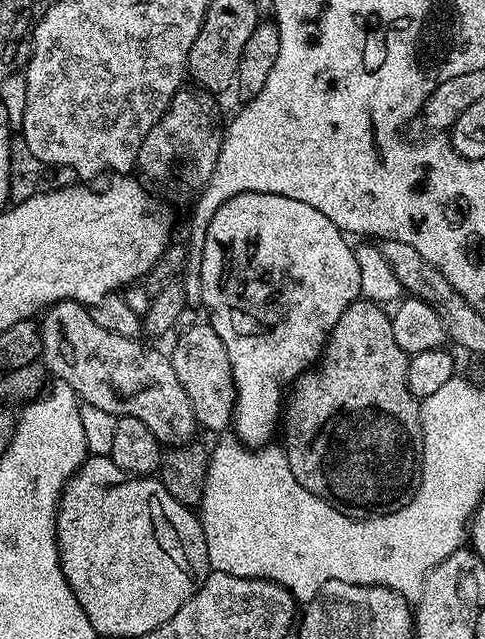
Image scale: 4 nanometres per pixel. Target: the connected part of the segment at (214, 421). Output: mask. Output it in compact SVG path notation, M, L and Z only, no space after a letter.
M211 324L192 325L176 341L176 346L170 349L174 375L178 375L178 383L182 383L182 391L190 395L190 407L194 407L197 426L213 429L220 433L224 428L232 425L232 417L236 413L236 388L234 387L234 375L232 374L232 364L230 355L226 347L222 347L222 339L212 329Z

